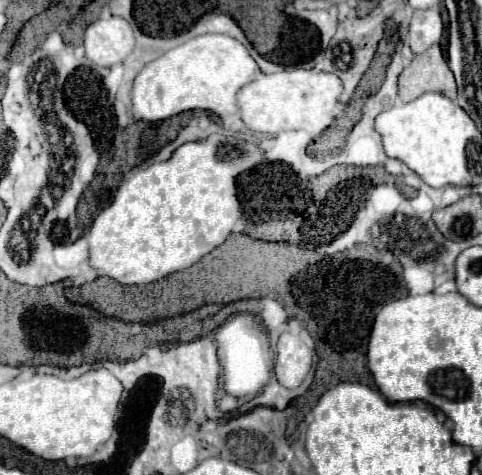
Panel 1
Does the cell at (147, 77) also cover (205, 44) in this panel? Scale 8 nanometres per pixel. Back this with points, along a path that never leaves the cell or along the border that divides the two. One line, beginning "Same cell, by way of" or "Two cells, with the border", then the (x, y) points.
Same cell, by way of (174, 63)

